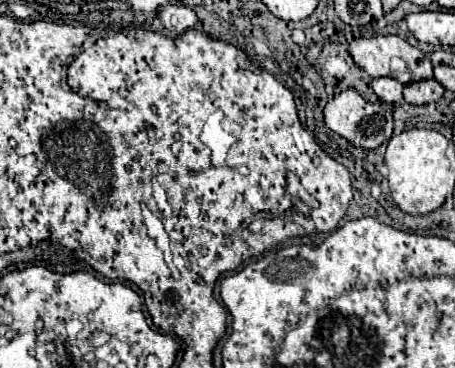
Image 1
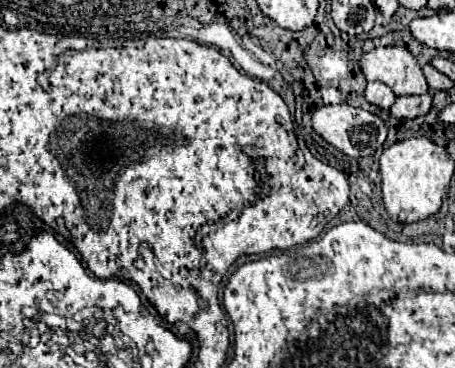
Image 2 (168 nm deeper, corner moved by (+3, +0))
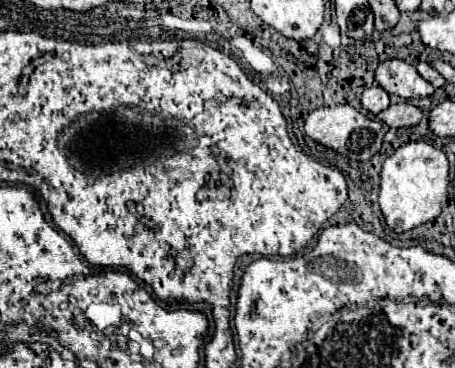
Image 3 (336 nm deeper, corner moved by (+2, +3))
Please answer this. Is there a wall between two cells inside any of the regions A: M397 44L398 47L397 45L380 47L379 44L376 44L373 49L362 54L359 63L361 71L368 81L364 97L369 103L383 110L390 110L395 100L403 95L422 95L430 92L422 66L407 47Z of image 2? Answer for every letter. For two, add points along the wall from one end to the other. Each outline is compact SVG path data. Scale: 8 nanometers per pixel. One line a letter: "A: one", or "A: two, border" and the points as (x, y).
A: two, border (368, 82), (375, 80), (384, 82), (398, 97)

